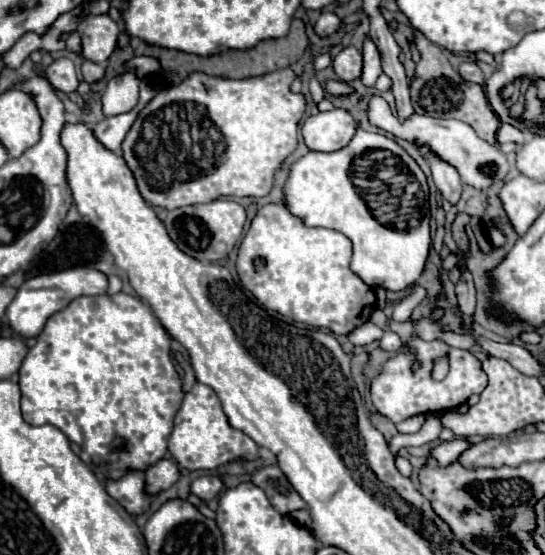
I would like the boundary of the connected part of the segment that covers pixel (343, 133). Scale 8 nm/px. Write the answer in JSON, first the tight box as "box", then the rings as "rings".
{"box":[302,108,356,152],"rings":[[[334,108],[308,116],[302,124],[302,138],[310,150],[334,152],[344,148],[356,132],[354,120],[348,110]]]}

